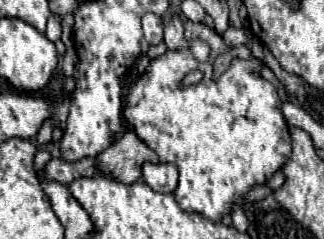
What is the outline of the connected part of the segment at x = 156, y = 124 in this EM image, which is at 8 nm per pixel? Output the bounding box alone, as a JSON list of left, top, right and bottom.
[124,20,290,222]

